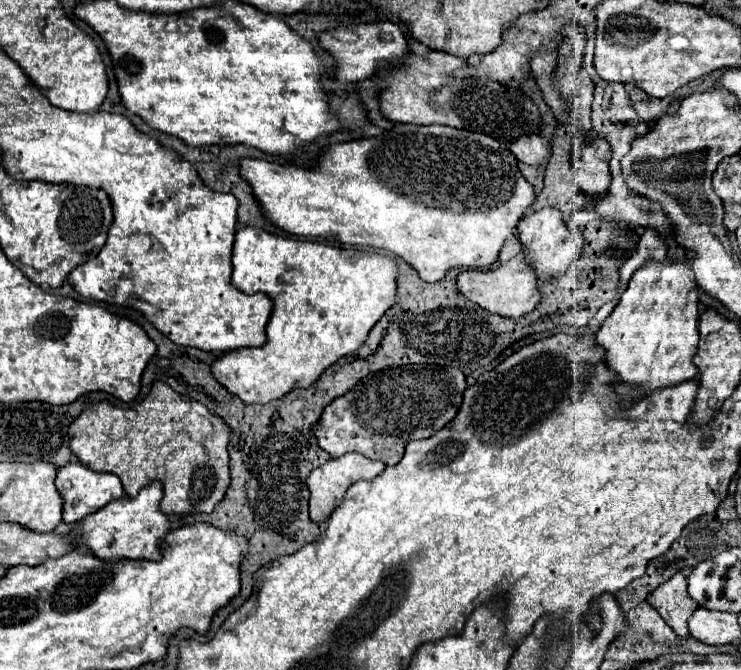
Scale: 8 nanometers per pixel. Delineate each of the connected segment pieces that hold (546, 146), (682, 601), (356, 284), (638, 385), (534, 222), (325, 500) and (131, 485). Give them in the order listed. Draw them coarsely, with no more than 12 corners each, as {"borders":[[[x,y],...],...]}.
{"borders":[[[524,136],[510,152],[530,166],[544,164],[552,150],[544,136]],[[680,572],[646,600],[678,636],[690,636],[698,604]],[[240,228],[232,282],[268,340],[212,374],[246,404],[308,388],[396,304],[392,258]],[[688,252],[648,260],[596,332],[626,406],[698,372]],[[556,208],[526,214],[518,238],[540,280],[584,246]],[[360,454],[332,458],[308,476],[310,518],[322,522],[350,484],[386,468]],[[154,382],[138,406],[102,400],[70,424],[70,450],[152,480],[162,512],[210,514],[230,486],[232,430]]]}

